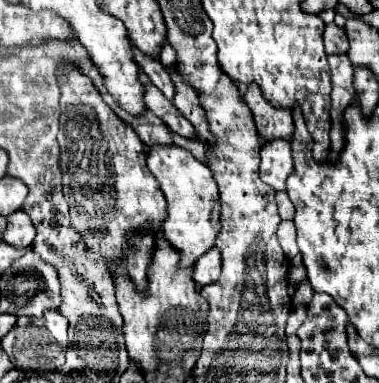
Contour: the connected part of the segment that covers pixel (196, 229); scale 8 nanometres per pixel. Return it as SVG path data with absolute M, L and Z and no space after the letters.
M155 146L147 156L147 166L157 178L167 200L167 220L163 222L163 238L181 254L179 266L193 266L205 252L215 248L215 238L221 230L219 190L211 170L193 154L179 146Z

